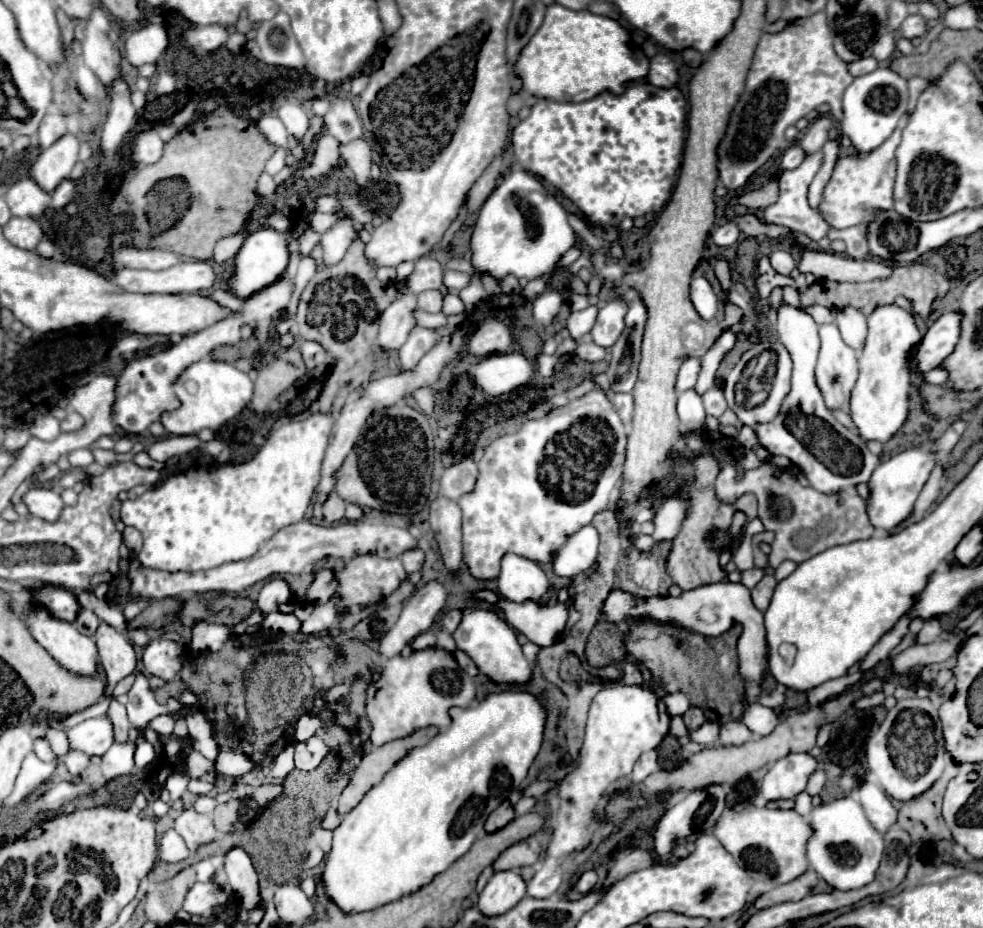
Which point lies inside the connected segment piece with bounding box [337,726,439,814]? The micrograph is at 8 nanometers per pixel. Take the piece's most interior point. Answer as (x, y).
(372, 768)

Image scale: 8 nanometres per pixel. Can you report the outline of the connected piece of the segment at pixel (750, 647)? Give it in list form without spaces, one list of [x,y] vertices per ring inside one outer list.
[[[615,576],[613,580],[613,590],[605,598],[601,606],[601,616],[607,622],[629,626],[629,624],[639,624],[639,622],[661,622],[661,624],[673,624],[689,632],[697,632],[701,636],[719,636],[727,632],[735,622],[743,624],[743,632],[737,642],[737,656],[739,656],[739,674],[745,682],[745,696],[747,702],[759,702],[763,694],[763,678],[767,674],[767,658],[769,658],[769,648],[765,640],[765,626],[763,626],[763,612],[759,612],[753,606],[751,592],[743,584],[733,584],[733,582],[717,582],[717,584],[705,584],[693,590],[683,592],[681,596],[651,596],[651,598],[641,598],[631,592],[625,592],[619,588],[619,578]]]

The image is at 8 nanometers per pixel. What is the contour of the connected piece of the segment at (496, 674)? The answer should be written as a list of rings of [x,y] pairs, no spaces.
[[[465,608],[461,624],[453,632],[455,644],[459,650],[463,650],[471,660],[477,664],[477,668],[495,684],[527,684],[533,678],[531,664],[525,660],[523,650],[517,642],[515,630],[501,620],[491,610],[481,608]]]

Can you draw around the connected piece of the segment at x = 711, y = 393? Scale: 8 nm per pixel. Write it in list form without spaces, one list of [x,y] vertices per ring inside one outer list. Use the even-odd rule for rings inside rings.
[[[713,386],[711,390],[707,390],[703,394],[703,406],[705,406],[705,412],[709,416],[715,416],[719,418],[725,410],[727,410],[727,402],[725,402],[725,396],[723,396],[723,390]]]

